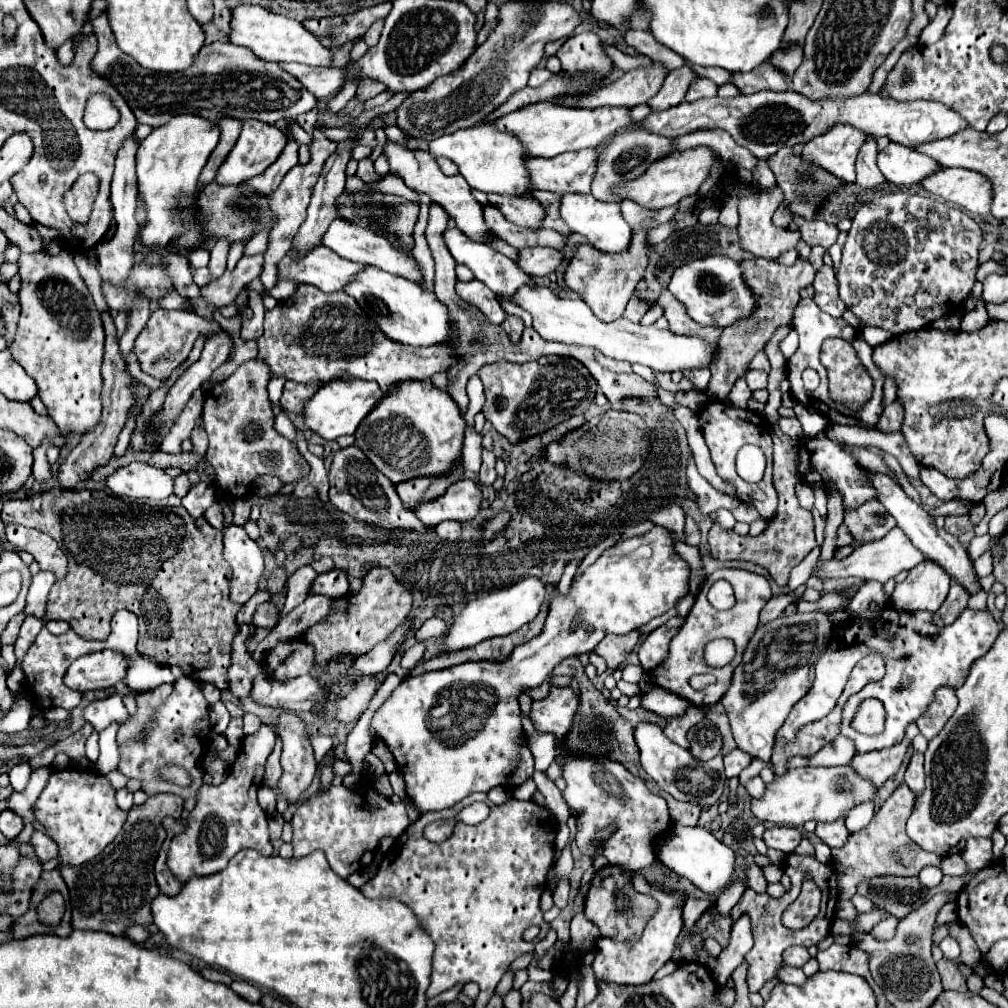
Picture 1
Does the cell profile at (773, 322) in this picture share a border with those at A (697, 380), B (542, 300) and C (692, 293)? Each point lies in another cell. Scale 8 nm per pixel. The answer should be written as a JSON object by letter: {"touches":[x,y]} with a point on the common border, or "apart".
{"A":{"touches":[710,378]},"B":{"touches":[715,355]},"C":{"touches":[751,293]}}

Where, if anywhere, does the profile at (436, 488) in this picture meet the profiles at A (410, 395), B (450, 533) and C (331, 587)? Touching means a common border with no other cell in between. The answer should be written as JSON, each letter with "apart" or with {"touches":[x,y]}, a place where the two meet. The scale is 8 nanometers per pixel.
{"A":{"touches":[428,475]},"B":"apart","C":"apart"}

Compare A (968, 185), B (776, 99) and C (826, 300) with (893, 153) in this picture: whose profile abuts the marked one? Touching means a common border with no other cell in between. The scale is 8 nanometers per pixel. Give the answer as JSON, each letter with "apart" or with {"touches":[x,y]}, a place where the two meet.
{"A":{"touches":[930,173]},"B":{"touches":[902,144]},"C":"apart"}

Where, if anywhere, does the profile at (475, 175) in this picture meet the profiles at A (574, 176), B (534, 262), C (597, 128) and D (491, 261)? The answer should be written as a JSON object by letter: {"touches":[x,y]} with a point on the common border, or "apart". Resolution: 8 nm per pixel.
{"A":{"touches":[527,173]},"B":"apart","C":{"touches":[513,135]},"D":"apart"}

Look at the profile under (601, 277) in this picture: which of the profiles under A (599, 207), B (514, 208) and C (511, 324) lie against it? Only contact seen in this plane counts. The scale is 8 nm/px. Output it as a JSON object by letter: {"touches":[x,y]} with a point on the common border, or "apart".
{"A":{"touches":[612,252]},"B":"apart","C":"apart"}

